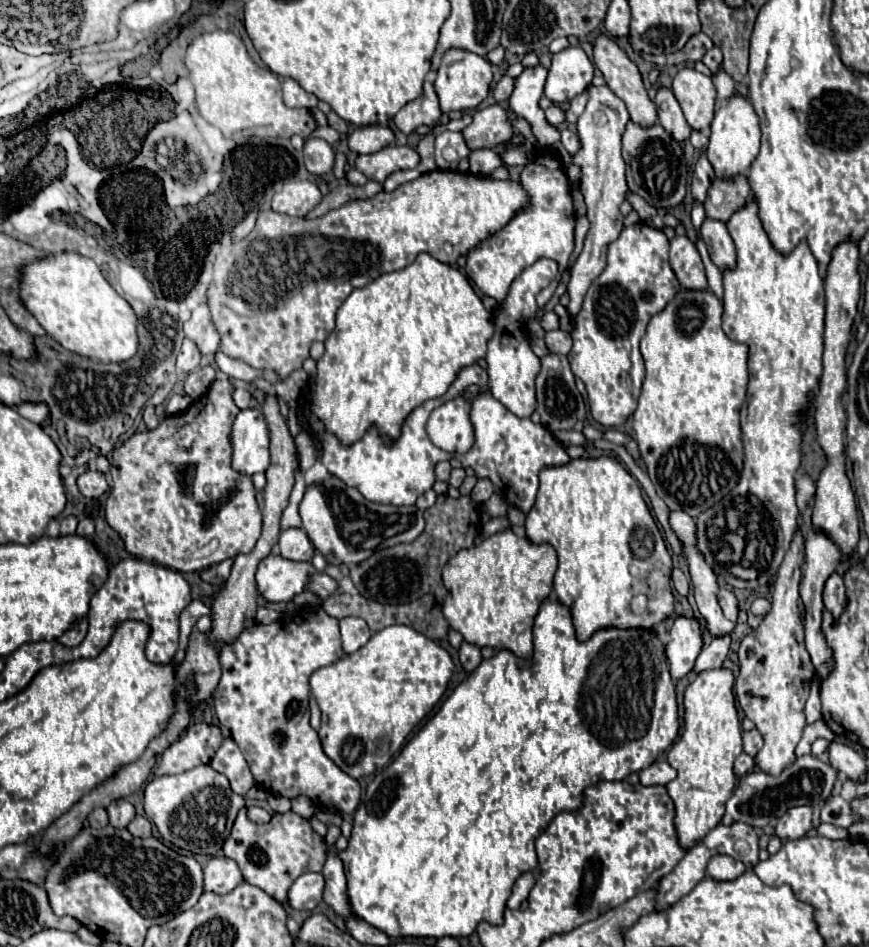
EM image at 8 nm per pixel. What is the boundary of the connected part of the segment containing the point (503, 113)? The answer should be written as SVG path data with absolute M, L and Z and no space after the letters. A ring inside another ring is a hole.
M492 105L474 113L472 125L462 129L462 135L470 149L492 147L496 143L508 141L514 135L508 111L502 105Z

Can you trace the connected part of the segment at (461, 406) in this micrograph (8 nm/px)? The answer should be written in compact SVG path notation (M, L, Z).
M468 393L464 397L440 405L432 411L426 423L430 441L448 453L466 453L474 443L466 397Z

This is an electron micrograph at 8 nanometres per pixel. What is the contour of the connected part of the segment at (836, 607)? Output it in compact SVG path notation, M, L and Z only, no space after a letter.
M832 573L824 585L824 607L838 619L846 607L846 587L838 573Z

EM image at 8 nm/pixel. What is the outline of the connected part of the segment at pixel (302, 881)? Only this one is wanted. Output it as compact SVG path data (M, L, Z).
M304 873L288 889L288 905L298 911L314 909L322 901L324 877L322 873Z

